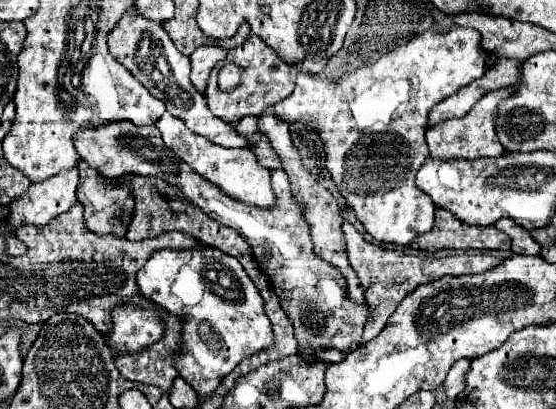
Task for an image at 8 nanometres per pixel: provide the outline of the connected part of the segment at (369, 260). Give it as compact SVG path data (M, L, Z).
M343 221L343 231L345 231L345 239L347 239L347 257L351 267L355 269L355 273L361 279L361 285L365 287L365 297L369 303L369 319L365 323L365 331L363 331L363 341L371 341L375 339L387 319L393 315L395 307L399 305L399 301L403 301L411 291L415 291L419 285L437 281L445 275L469 275L469 273L483 273L491 267L497 267L503 259L499 257L491 257L491 255L449 255L449 257L425 257L425 255L405 255L403 251L397 249L383 249L379 245L373 245L369 241L363 239L361 233L355 231L355 227L347 221Z

